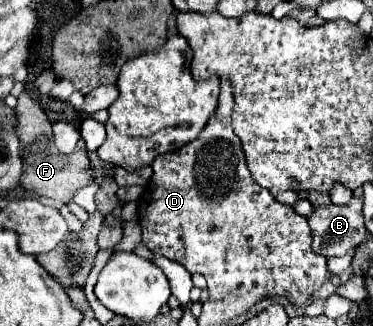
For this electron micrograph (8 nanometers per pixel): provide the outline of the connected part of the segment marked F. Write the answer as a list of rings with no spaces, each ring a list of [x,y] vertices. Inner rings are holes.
[[[22,91],[16,105],[16,119],[18,119],[18,139],[22,145],[22,161],[24,161],[24,175],[22,175],[22,187],[26,191],[32,191],[40,197],[50,197],[62,203],[70,203],[74,193],[94,181],[88,151],[84,145],[80,145],[74,153],[62,155],[58,153],[52,137],[52,123],[42,111],[42,107],[26,93]]]

